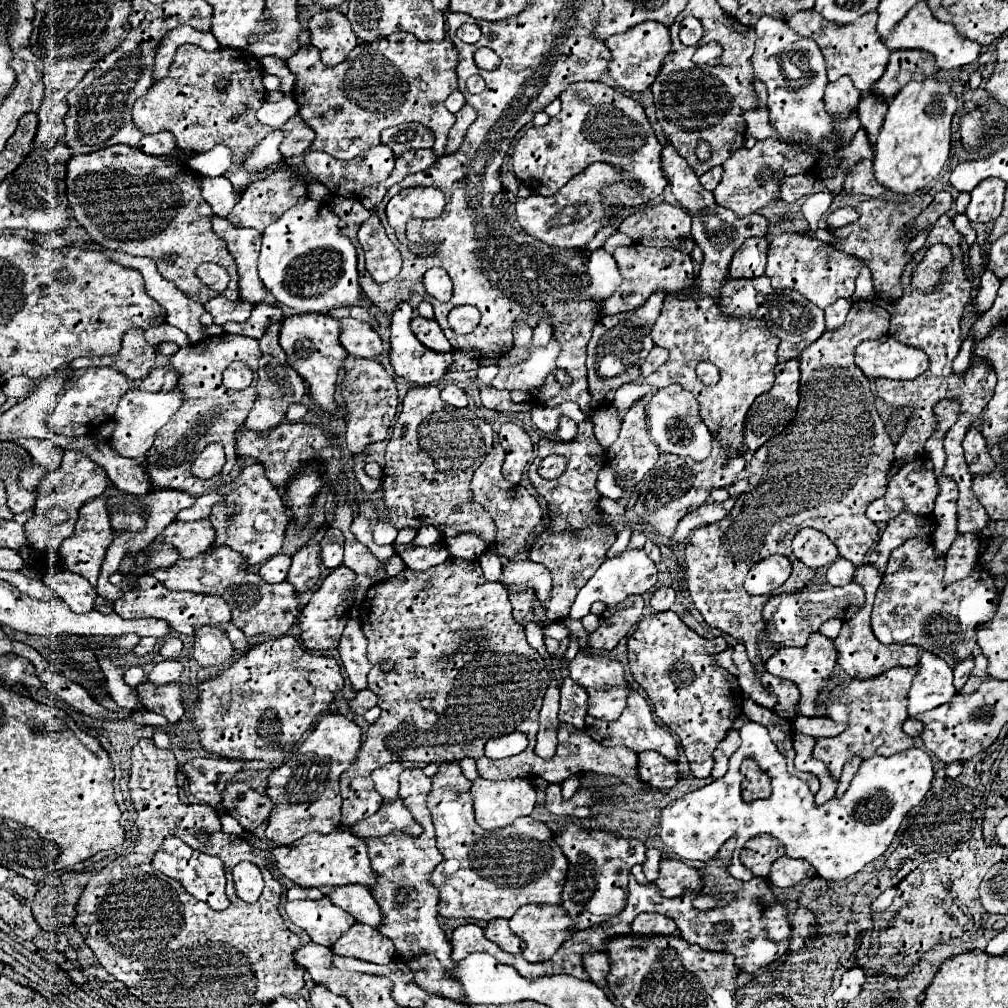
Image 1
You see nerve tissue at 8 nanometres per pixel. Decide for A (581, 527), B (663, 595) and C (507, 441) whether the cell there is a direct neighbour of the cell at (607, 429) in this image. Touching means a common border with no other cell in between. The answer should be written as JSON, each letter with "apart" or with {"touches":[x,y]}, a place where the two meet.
{"A":{"touches":[595,435]},"B":"apart","C":"apart"}

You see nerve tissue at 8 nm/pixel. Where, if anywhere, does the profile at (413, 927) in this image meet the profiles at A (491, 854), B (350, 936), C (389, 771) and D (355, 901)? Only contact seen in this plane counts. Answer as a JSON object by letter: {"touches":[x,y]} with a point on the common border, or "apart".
{"A":{"touches":[435,844]},"B":{"touches":[388,939]},"C":{"touches":[399,784]},"D":{"touches":[377,904]}}

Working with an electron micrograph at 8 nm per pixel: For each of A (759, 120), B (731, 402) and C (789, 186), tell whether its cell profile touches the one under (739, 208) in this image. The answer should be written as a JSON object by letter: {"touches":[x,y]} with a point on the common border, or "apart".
{"A":{"touches":[769,138]},"B":{"touches":[728,208]},"C":{"touches":[790,175]}}

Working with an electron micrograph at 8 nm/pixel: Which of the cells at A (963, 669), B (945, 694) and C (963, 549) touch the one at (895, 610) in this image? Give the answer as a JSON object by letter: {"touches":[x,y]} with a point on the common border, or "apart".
{"A":{"touches":[962,660]},"B":{"touches":[936,655]},"C":{"touches":[957,579]}}

